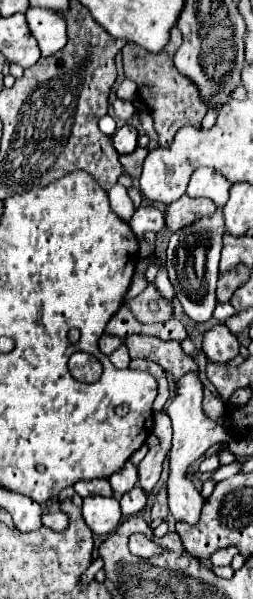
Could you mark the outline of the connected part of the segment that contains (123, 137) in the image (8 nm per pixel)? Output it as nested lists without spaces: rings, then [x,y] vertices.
[[[124,125],[112,137],[114,137],[114,149],[120,155],[128,155],[138,147],[138,129],[134,125]]]

